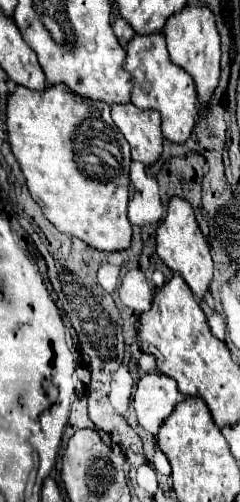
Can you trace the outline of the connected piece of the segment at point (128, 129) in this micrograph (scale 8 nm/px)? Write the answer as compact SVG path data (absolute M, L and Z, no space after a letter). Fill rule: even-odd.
M131 102L111 106L111 116L131 146L131 156L145 166L153 164L163 150L163 134L157 110L137 110Z

